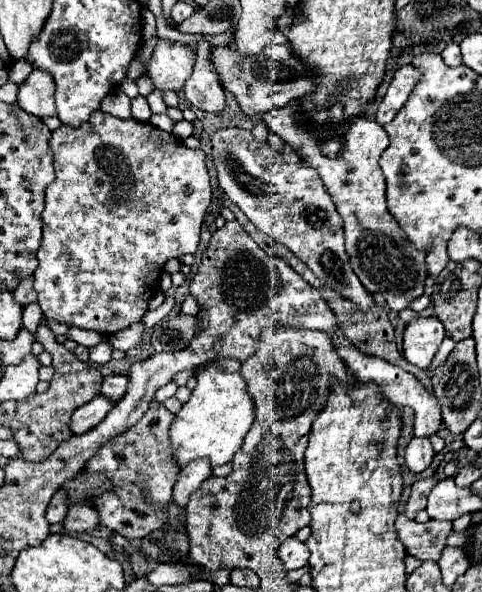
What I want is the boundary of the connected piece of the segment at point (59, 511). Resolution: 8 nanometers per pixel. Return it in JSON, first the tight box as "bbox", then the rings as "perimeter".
{"bbox":[47,489,67,523],"perimeter":[[[59,489],[55,495],[53,495],[53,499],[51,499],[51,503],[49,503],[49,507],[47,507],[47,521],[49,523],[61,523],[63,519],[65,519],[65,513],[67,513],[67,493],[63,491],[63,489]]]}

